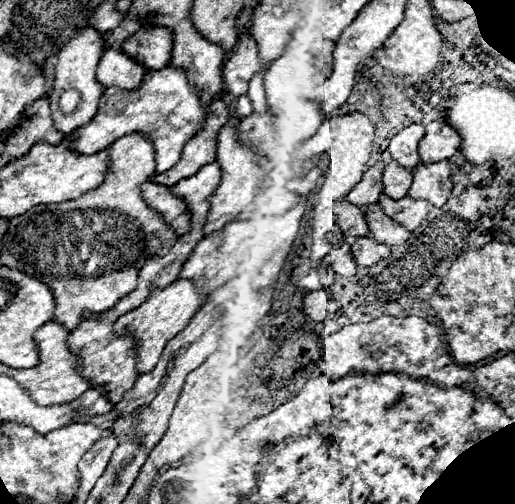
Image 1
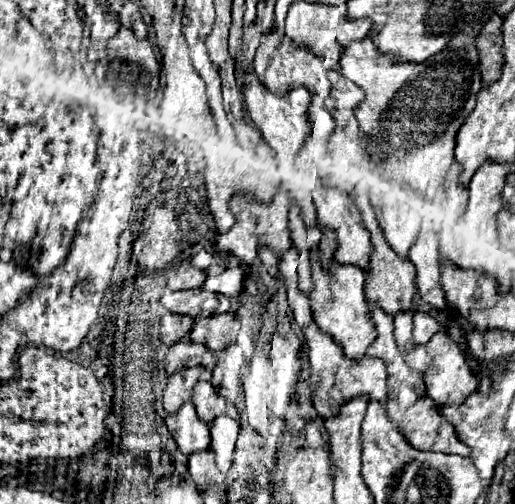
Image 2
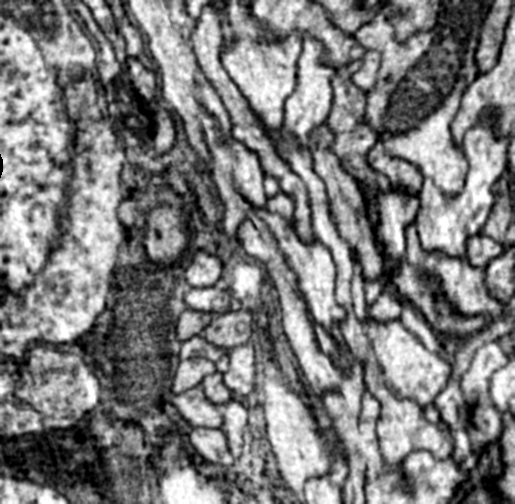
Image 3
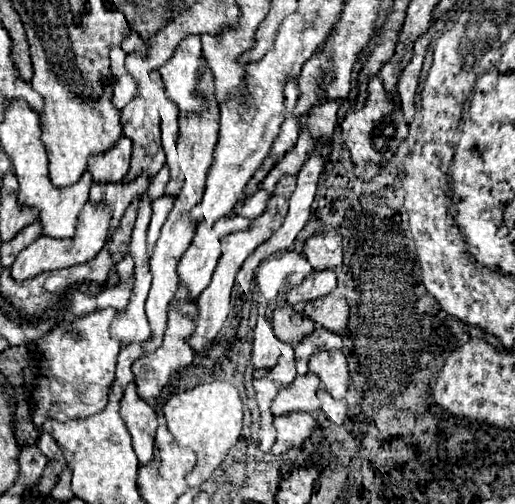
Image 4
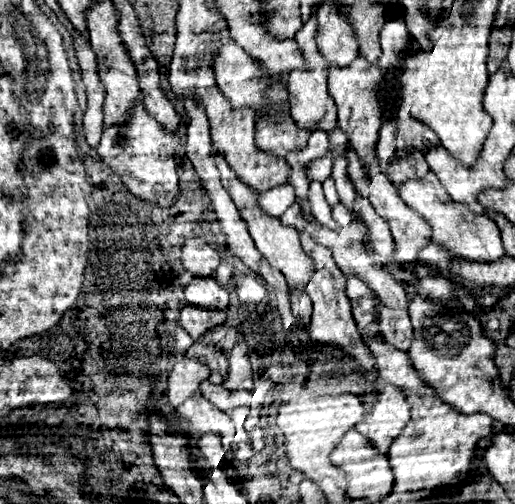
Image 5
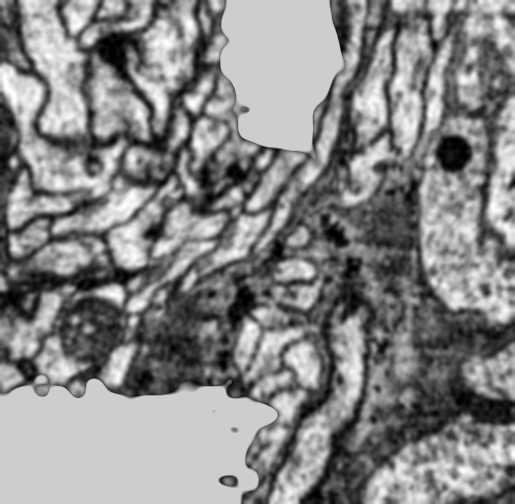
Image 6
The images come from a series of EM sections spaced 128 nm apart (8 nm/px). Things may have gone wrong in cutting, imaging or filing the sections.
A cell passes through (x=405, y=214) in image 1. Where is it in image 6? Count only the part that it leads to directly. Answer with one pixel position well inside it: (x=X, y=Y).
(x=305, y=360)

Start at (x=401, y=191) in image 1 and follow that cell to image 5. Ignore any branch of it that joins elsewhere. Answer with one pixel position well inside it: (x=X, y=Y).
(x=218, y=395)

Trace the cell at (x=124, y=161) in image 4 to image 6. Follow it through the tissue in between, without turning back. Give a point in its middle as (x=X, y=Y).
(x=115, y=107)

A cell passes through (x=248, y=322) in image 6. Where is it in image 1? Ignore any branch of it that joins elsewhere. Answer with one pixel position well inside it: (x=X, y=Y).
(x=369, y=187)

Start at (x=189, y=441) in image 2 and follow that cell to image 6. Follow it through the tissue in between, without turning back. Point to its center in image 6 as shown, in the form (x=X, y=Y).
(x=285, y=408)

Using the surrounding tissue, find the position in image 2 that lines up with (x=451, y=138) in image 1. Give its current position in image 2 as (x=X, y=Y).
(x=198, y=487)

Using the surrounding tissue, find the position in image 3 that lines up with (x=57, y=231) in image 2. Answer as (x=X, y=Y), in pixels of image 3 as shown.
(x=55, y=228)

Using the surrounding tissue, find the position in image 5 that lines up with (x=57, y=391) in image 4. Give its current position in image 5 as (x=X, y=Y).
(x=470, y=391)

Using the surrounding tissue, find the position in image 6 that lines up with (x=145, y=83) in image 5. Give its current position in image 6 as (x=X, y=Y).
(x=385, y=63)

